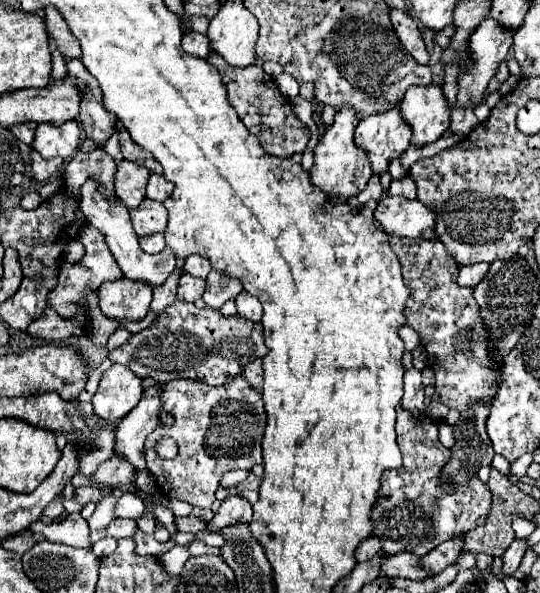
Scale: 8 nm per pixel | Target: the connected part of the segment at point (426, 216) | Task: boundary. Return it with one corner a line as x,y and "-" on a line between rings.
381,196
373,216
389,236
433,238
433,212
419,200
409,200
405,196

